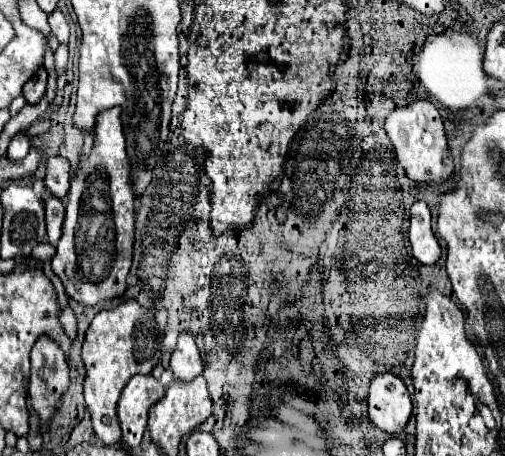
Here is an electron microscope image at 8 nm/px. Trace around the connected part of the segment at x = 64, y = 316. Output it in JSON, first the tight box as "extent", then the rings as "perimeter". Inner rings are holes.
{"extent":[59,306,75,338],"perimeter":[[[61,306],[61,312],[59,312],[59,322],[65,330],[65,334],[69,338],[75,338],[75,314],[69,306]]]}

